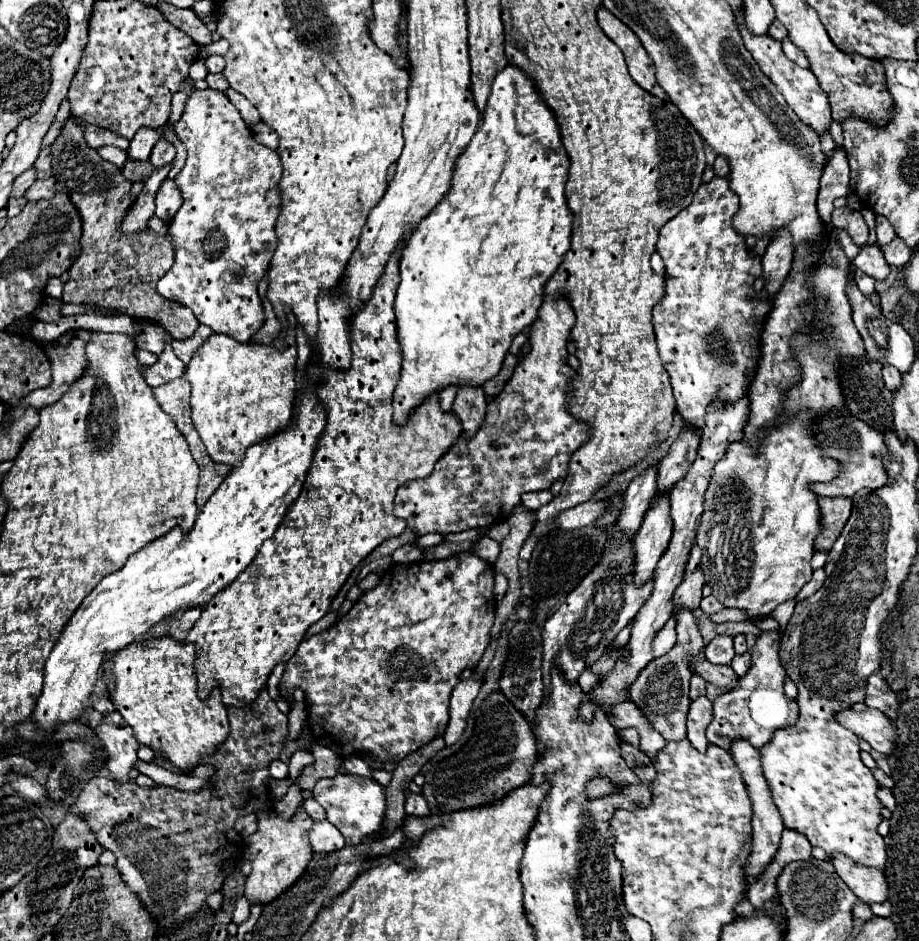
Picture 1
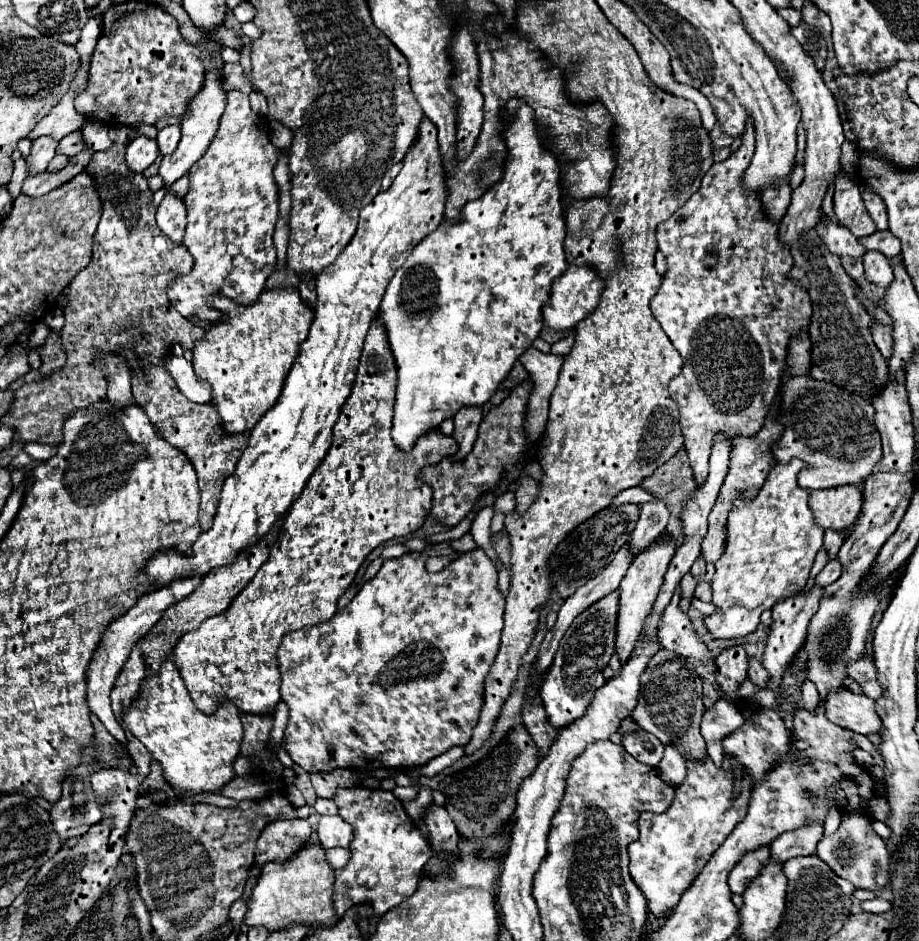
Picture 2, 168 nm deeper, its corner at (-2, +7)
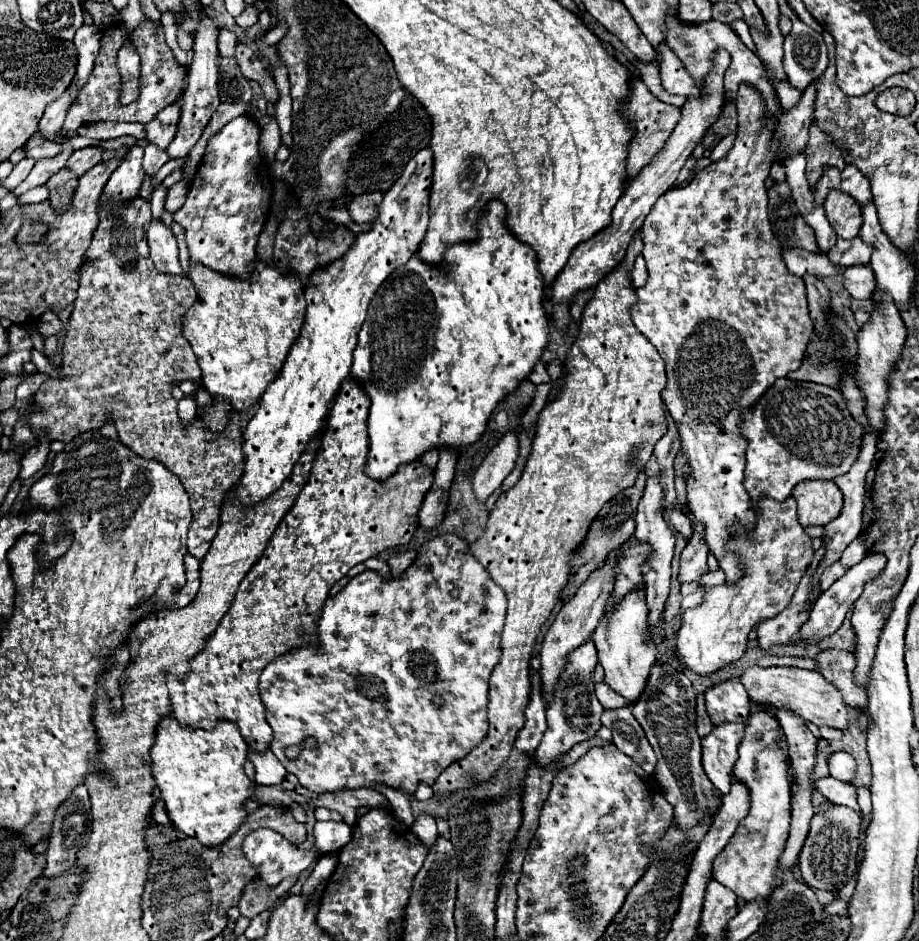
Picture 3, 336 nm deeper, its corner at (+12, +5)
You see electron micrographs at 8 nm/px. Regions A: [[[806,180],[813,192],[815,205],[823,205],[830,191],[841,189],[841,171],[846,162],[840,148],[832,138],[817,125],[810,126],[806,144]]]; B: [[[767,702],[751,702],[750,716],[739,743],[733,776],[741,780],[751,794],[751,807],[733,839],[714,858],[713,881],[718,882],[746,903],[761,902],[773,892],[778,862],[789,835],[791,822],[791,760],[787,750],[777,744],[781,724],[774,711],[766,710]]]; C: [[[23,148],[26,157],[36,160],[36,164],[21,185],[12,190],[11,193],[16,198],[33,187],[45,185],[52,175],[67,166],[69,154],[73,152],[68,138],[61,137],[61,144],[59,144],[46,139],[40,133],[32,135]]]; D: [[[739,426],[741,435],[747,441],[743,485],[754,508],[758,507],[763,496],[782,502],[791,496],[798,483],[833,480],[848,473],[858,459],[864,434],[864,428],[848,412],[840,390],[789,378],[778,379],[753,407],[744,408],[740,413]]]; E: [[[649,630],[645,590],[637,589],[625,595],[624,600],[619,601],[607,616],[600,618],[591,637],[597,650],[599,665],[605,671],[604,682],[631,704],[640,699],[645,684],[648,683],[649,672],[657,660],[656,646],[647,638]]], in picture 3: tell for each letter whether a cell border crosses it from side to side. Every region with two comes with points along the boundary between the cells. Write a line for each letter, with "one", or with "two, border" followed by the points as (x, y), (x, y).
A: two, border (840, 172), (834, 166), (830, 166), (819, 178), (813, 191)
B: one
C: two, border (61, 144), (62, 149), (53, 157), (44, 157), (36, 160)
D: one
E: one

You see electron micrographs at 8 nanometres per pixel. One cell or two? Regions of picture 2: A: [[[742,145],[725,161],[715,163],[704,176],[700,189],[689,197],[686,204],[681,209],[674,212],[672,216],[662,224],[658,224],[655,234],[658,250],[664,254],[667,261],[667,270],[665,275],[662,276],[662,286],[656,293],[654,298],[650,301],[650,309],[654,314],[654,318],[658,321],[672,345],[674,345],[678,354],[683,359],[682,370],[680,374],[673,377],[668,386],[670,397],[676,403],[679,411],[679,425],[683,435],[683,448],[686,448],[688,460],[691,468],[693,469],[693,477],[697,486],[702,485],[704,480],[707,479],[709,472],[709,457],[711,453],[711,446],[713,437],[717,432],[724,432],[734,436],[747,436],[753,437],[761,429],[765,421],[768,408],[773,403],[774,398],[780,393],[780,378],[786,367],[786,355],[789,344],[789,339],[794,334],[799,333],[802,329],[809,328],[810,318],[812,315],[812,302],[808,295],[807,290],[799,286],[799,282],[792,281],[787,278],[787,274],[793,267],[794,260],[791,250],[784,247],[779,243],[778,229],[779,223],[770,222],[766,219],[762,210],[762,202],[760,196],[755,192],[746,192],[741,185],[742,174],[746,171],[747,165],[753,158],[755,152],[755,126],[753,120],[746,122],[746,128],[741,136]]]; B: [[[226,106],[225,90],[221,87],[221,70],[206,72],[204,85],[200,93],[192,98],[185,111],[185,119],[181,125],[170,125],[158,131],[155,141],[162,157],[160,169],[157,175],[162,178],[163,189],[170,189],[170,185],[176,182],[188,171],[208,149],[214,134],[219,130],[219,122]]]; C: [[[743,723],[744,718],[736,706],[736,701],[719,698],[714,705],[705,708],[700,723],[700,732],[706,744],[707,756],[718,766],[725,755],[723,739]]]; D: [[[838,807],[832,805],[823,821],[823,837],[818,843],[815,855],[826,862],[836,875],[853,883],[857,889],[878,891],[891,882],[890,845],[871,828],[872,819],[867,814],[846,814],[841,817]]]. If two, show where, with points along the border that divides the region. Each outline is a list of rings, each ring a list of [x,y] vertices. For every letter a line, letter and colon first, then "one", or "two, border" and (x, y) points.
A: one
B: two, border (180, 125), (180, 136), (176, 147), (170, 154), (164, 156)
C: one
D: two, border (842, 818), (837, 828), (831, 834), (823, 836)

